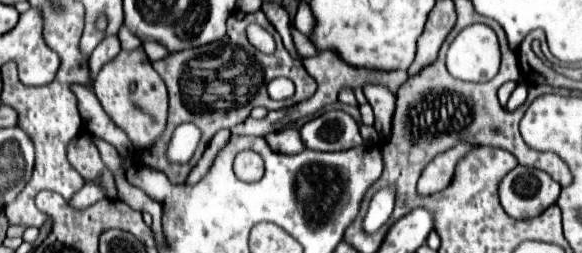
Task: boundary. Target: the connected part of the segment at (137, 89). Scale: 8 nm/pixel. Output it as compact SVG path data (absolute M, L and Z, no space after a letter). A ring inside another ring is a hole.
M143 46L131 52L121 50L111 62L107 62L99 70L93 90L105 112L127 132L129 138L137 138L143 146L153 146L159 132L163 132L163 122L167 122L167 88L161 76L153 70Z

